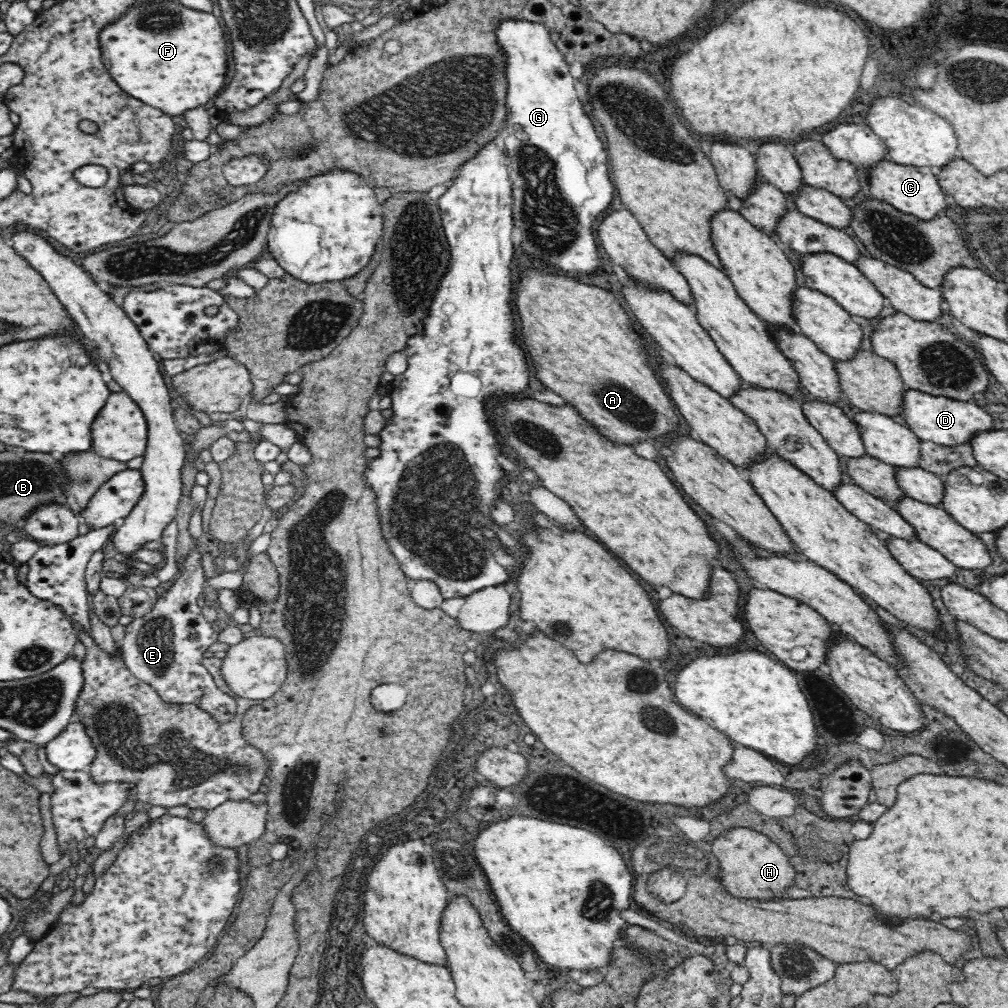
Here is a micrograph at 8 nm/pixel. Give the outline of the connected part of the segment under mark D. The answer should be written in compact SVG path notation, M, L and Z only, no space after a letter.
M914 389L903 392L903 409L899 420L922 441L946 446L968 443L975 432L995 429L992 416L986 413L979 403L934 396Z

